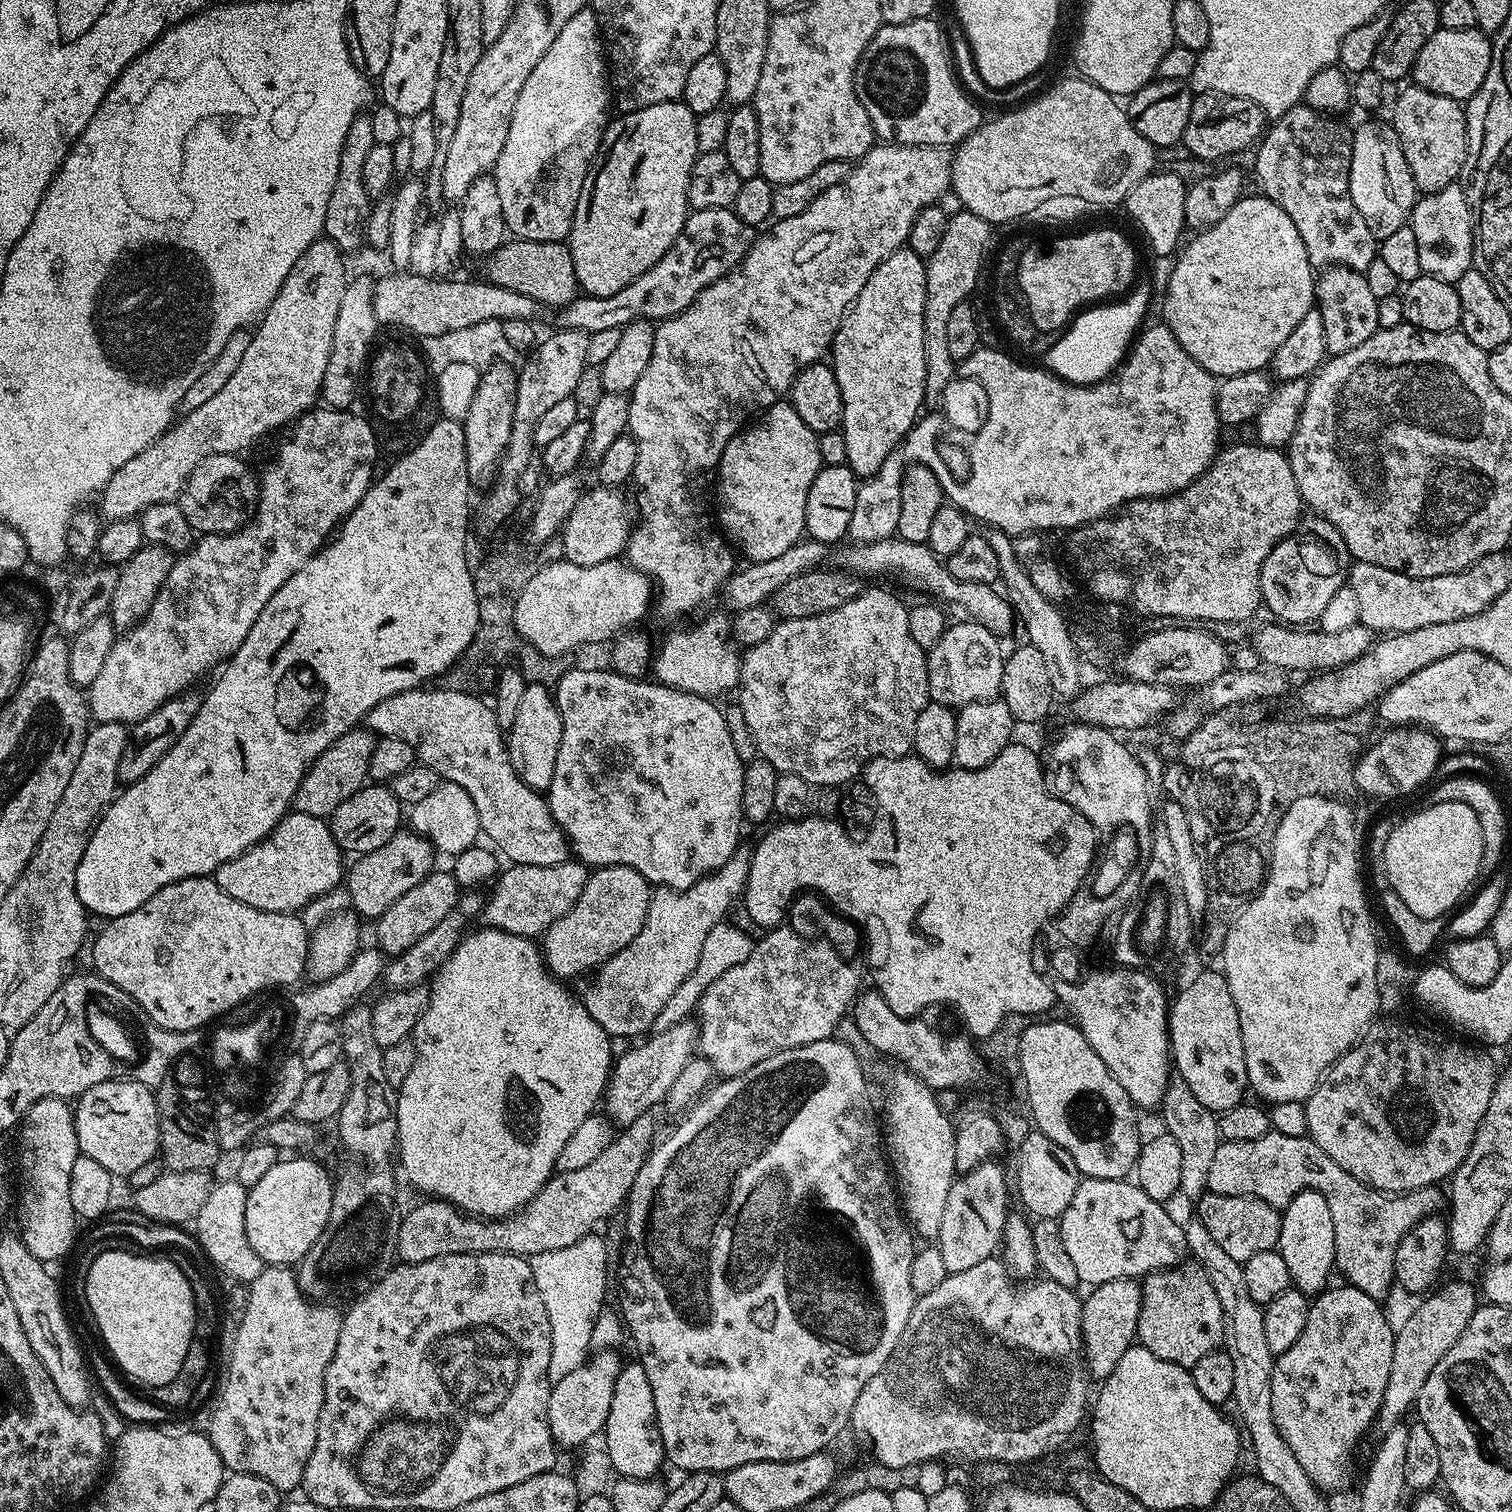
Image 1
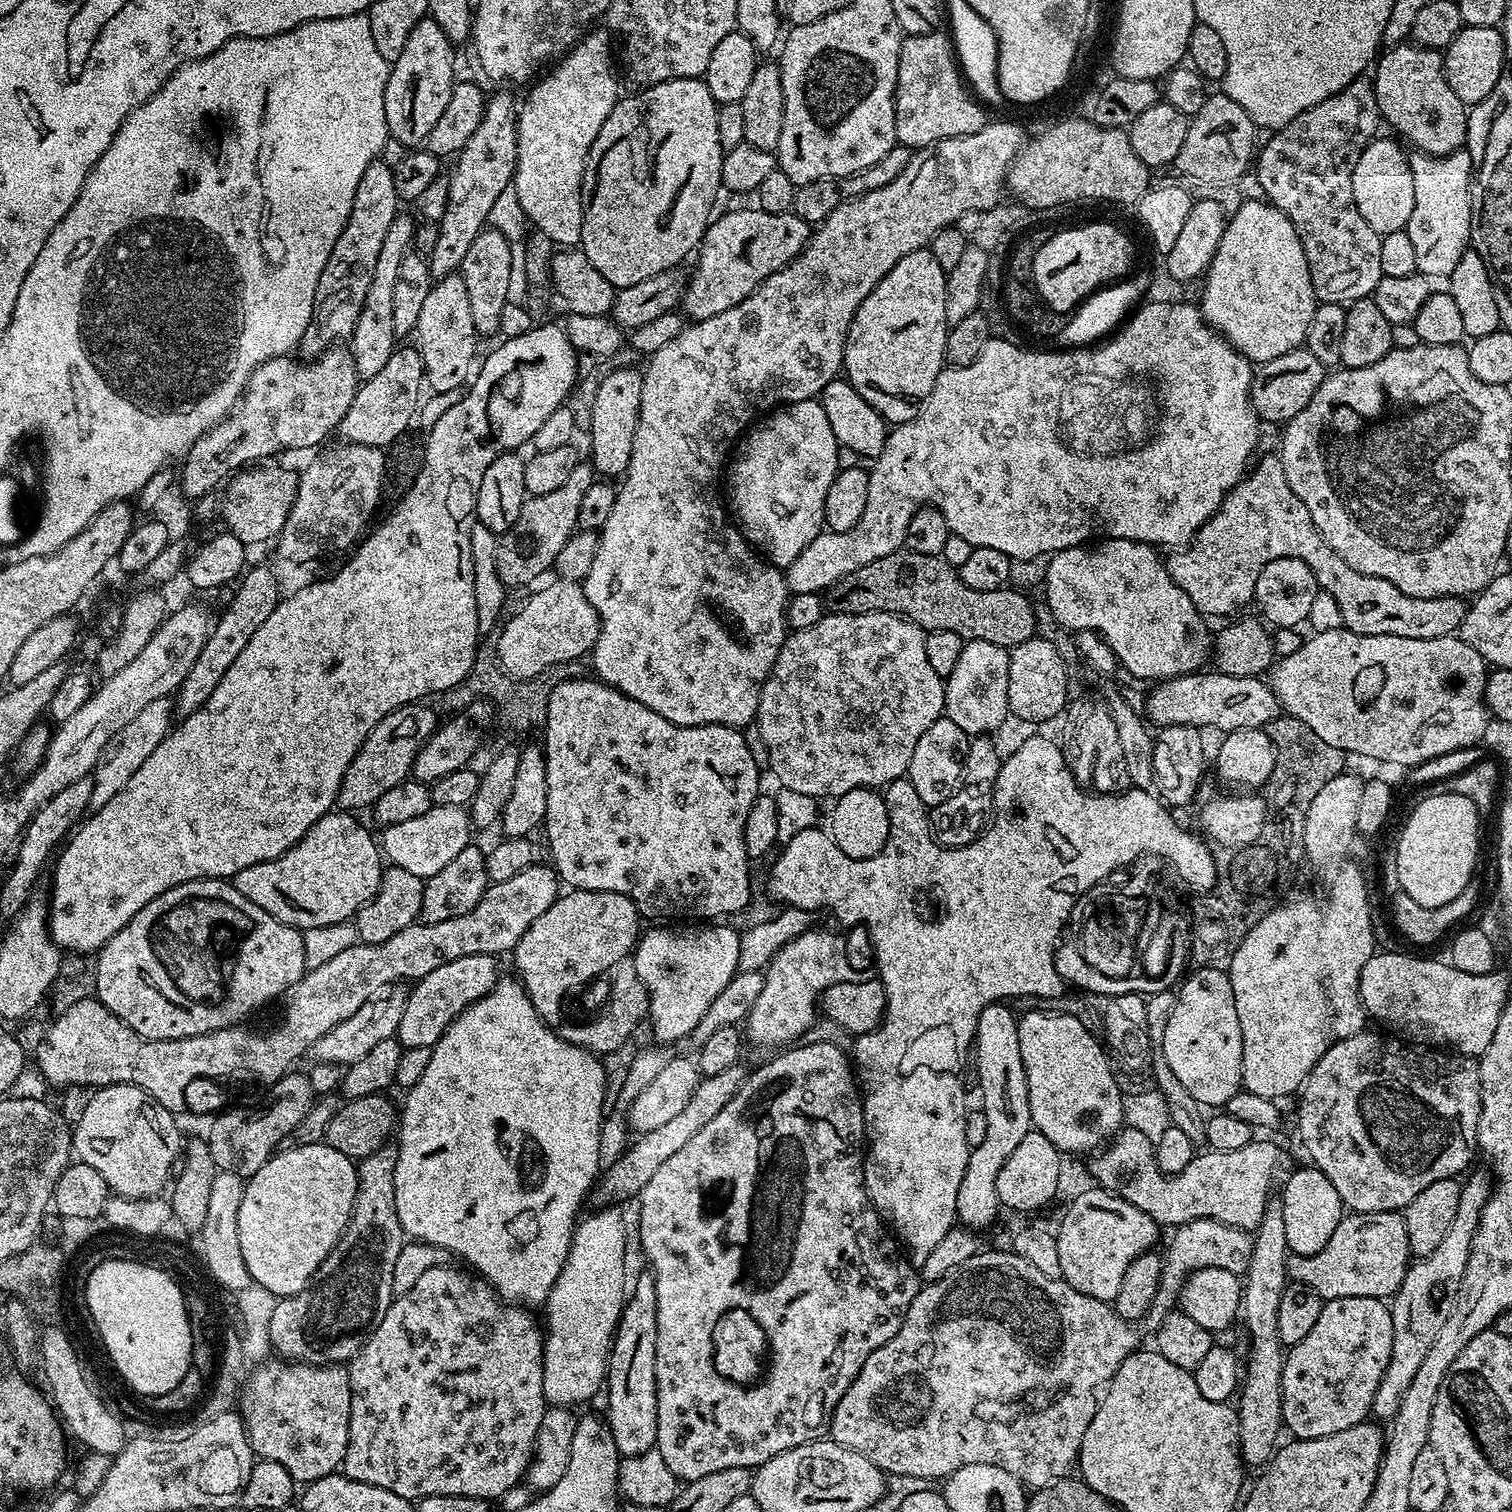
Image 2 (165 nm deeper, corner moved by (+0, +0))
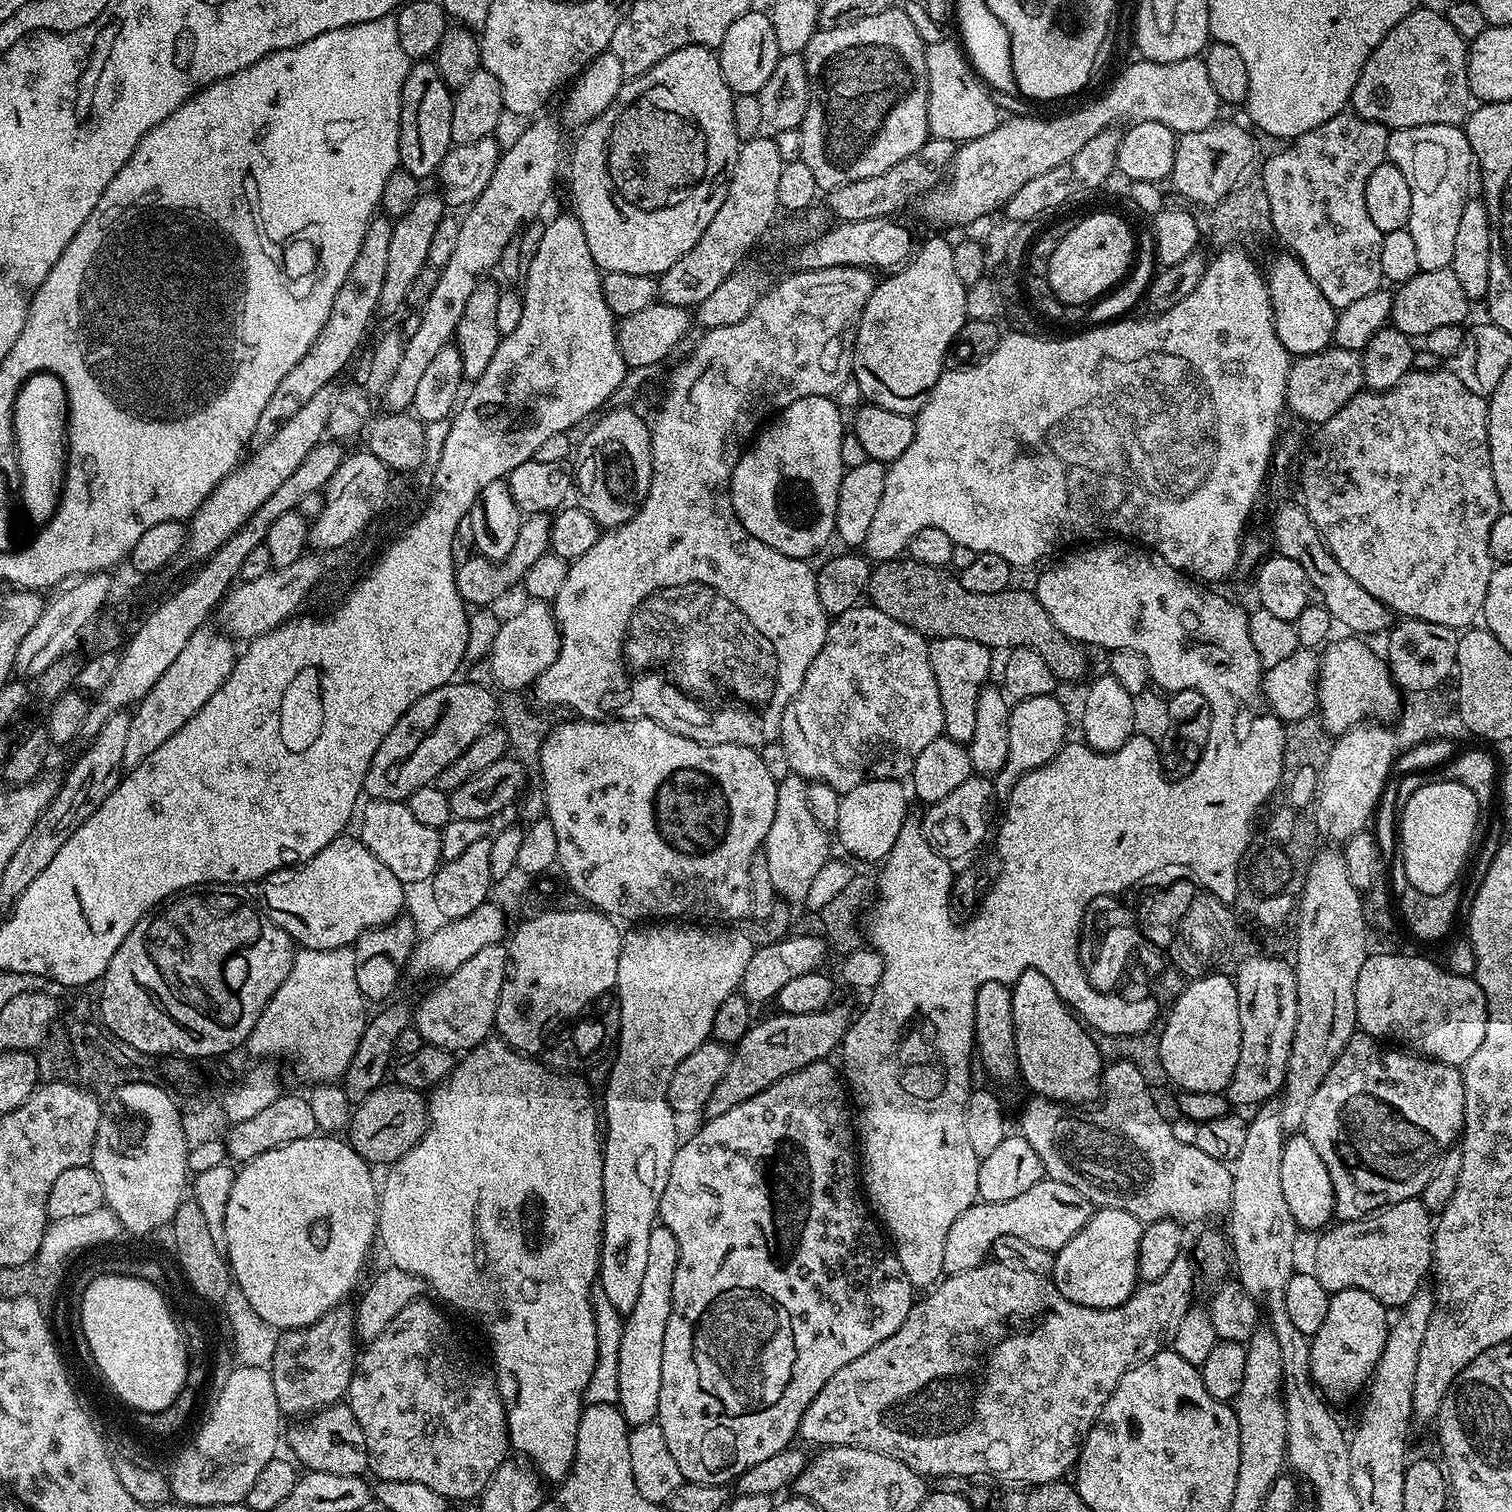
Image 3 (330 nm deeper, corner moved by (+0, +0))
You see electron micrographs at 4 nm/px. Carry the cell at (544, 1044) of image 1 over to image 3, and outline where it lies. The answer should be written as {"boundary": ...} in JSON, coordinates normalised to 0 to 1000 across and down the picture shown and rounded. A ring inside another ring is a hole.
{"boundary":[[[323,687],[313,693],[312,696],[306,699],[307,701],[300,706],[296,714],[291,717],[289,720],[285,720],[284,724],[282,726],[283,728],[283,747],[280,748],[280,752],[274,757],[269,764],[262,768],[256,773],[257,778],[255,779],[254,783],[253,780],[253,785],[250,788],[250,804],[249,806],[249,811],[250,813],[250,823],[257,827],[256,835],[260,839],[265,839],[271,843],[278,845],[284,853],[286,852],[290,859],[293,860],[297,866],[302,865],[304,868],[308,868],[310,870],[313,870],[313,872],[317,875],[317,878],[320,880],[320,884],[323,886],[323,889],[325,891],[325,902],[327,909],[328,911],[328,916],[331,920],[331,926],[333,929],[333,935],[336,938],[336,954],[339,961],[345,960],[346,965],[360,979],[368,979],[367,980],[372,980],[376,977],[378,972],[378,968],[381,964],[381,954],[382,954],[382,940],[384,940],[384,935],[388,931],[386,925],[386,920],[390,914],[390,909],[393,909],[393,903],[396,898],[396,882],[394,882],[394,875],[393,874],[393,869],[392,868],[392,858],[393,856],[393,850],[396,847],[396,842],[397,841],[397,816],[399,814],[399,788],[398,787],[398,771],[399,771],[399,766],[398,764],[398,757],[396,753],[396,733],[392,731],[392,722],[389,720],[389,717],[386,714],[383,714],[383,711],[376,710],[378,712],[370,712],[368,709],[362,709],[358,704],[354,702],[351,698],[343,696],[341,694],[334,690],[330,687]]]}

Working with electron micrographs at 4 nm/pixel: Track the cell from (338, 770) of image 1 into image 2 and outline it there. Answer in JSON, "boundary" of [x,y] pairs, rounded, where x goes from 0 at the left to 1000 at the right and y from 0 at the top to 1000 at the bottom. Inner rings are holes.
{"boundary":[[[280,464],[268,466],[267,468],[261,468],[258,472],[255,472],[255,475],[253,475],[253,478],[250,478],[250,480],[245,483],[242,491],[231,504],[225,518],[222,532],[228,536],[245,535],[250,528],[255,525],[255,522],[271,515],[278,493],[281,492],[290,481],[288,474],[290,474],[289,469]]]}

